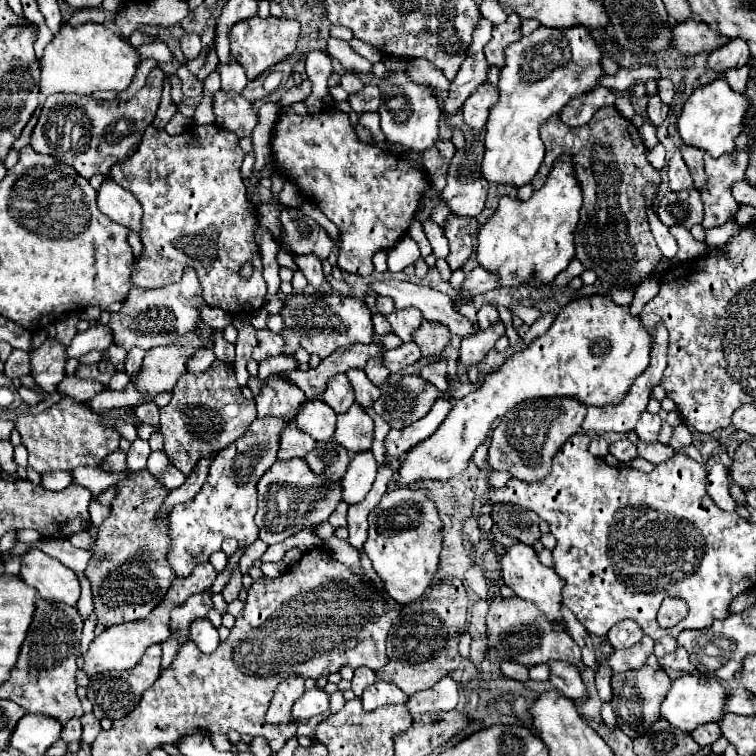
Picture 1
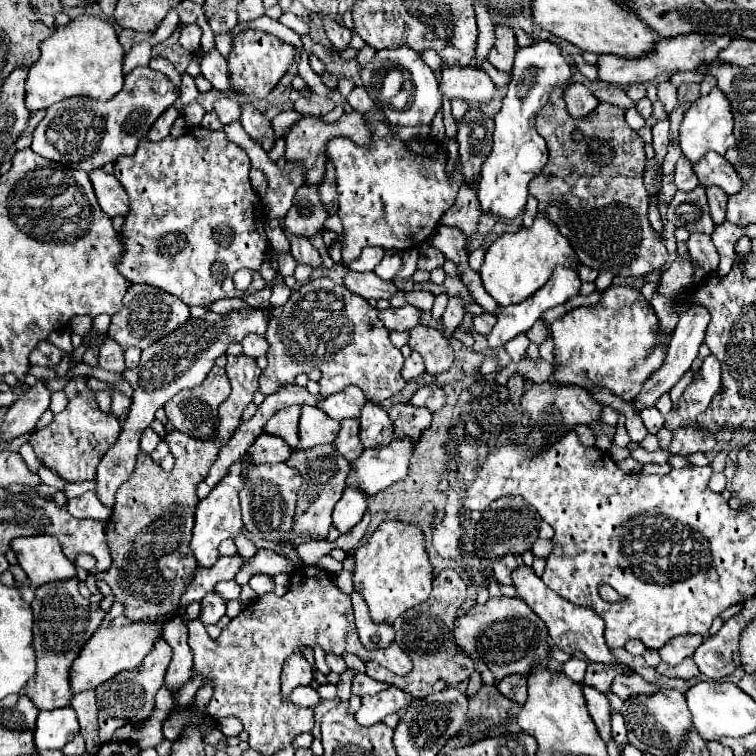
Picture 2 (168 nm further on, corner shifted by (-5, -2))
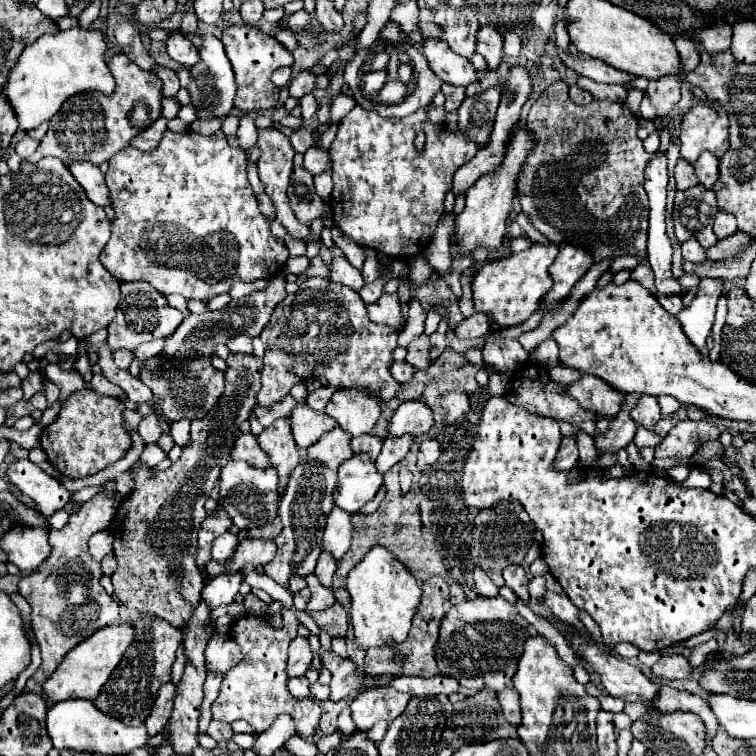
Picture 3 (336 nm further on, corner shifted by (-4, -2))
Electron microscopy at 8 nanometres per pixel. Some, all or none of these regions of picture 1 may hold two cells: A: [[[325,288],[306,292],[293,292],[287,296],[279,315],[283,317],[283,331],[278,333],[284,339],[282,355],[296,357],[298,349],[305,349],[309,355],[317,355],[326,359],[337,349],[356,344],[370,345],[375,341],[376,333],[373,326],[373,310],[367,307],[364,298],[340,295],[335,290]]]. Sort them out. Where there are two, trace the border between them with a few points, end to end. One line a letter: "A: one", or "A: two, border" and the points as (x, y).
A: one

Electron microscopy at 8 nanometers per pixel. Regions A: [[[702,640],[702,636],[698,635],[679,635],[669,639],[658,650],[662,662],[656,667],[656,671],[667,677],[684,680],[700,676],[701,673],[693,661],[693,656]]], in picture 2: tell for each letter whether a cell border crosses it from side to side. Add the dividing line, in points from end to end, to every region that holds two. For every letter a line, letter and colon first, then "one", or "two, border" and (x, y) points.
A: two, border (692, 657), (686, 656), (679, 663), (662, 662)

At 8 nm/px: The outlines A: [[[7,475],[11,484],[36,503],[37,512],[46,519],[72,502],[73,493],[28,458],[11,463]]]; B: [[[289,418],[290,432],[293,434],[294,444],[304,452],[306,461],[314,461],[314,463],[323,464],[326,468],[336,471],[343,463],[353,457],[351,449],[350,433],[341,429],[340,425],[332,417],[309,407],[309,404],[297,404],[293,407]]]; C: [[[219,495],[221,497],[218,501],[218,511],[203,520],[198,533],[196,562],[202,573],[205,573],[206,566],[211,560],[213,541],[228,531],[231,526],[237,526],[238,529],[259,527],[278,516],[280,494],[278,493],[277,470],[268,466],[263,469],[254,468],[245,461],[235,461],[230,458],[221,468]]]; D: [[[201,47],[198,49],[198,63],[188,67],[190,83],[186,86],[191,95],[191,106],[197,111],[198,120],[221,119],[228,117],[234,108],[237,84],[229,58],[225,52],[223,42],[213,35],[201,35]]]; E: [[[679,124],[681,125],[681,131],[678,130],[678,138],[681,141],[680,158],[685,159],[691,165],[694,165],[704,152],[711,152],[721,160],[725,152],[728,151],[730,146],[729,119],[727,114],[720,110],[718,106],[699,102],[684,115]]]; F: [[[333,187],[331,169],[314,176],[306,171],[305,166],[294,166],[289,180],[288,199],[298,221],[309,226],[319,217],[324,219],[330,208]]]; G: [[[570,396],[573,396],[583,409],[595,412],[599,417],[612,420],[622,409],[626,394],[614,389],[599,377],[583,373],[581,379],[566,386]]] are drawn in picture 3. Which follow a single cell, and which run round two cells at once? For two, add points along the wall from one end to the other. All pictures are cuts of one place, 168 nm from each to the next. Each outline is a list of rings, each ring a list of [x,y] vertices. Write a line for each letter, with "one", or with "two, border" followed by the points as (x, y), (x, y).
A: one
B: two, border (336, 424), (319, 439), (303, 451)
C: two, border (220, 499), (221, 506), (227, 513), (232, 525)
D: one
E: one
F: two, border (314, 176), (313, 184), (315, 191), (324, 200), (329, 202)
G: one

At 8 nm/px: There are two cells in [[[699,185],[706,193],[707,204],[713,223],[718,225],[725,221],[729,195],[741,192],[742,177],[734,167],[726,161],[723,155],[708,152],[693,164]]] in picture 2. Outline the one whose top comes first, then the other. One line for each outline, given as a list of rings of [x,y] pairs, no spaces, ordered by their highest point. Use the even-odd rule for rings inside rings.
[[[708,152],[693,164],[699,185],[710,187],[717,185],[724,193],[734,195],[743,189],[742,177],[734,167],[726,161],[723,155],[715,152]]]
[[[717,185],[703,188],[705,189],[708,209],[713,223],[718,225],[724,222],[729,195],[724,193]]]

